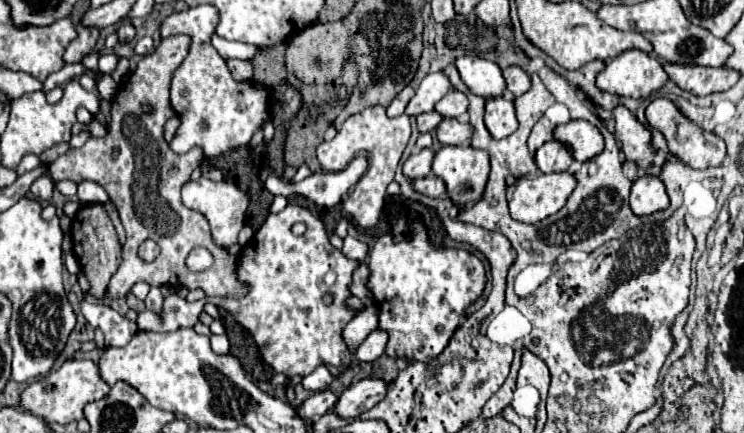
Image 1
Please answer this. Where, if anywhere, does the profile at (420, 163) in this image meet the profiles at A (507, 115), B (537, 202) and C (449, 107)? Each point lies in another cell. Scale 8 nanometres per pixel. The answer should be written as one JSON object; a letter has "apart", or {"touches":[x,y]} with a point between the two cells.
{"A":"apart","B":"apart","C":"apart"}

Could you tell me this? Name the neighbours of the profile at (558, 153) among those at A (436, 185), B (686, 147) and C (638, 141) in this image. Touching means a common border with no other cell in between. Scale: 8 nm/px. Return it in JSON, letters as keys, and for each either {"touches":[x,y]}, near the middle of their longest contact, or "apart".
{"A":"apart","B":"apart","C":"apart"}

